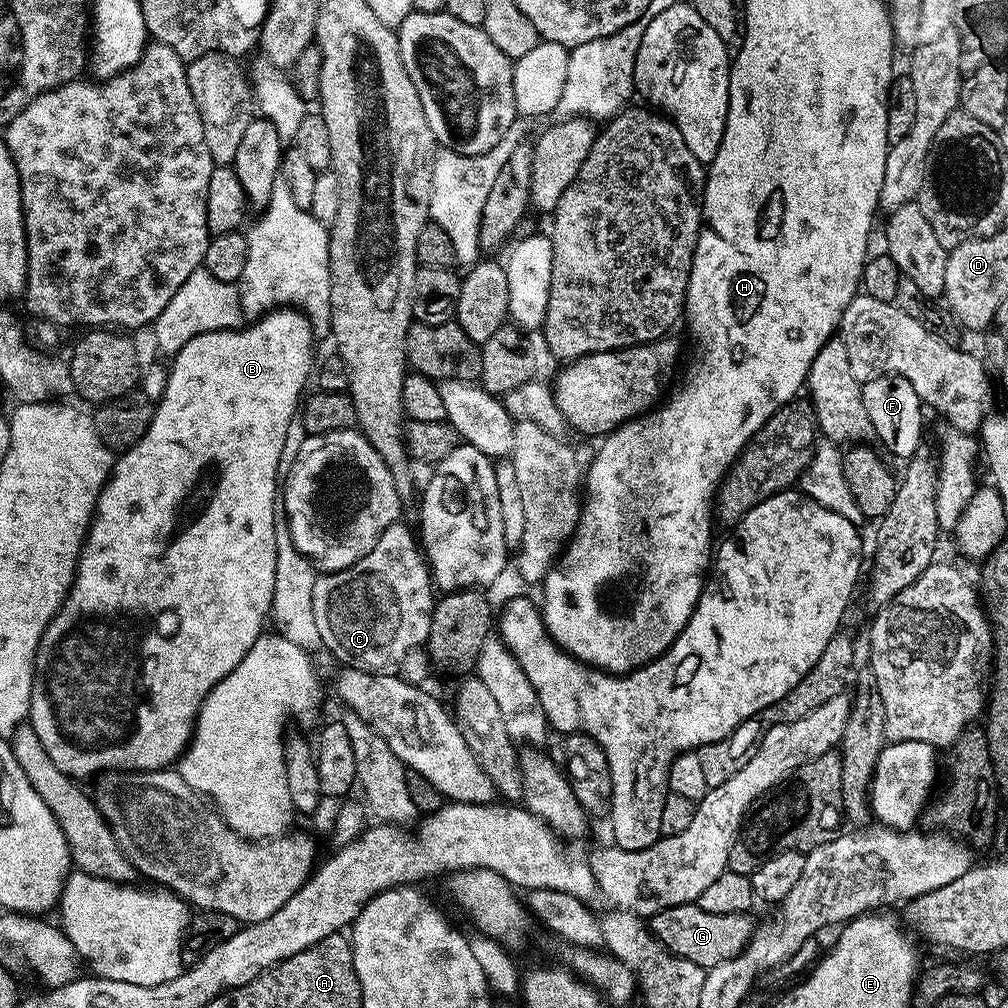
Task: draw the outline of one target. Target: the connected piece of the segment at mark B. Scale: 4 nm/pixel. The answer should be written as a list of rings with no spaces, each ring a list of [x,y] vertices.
[[[286,307],[277,308],[239,330],[207,332],[206,334],[198,334],[198,338],[190,338],[190,342],[186,342],[186,346],[182,346],[182,350],[176,353],[171,361],[164,396],[155,405],[152,421],[146,430],[146,434],[133,448],[129,448],[113,463],[112,475],[104,483],[104,488],[100,491],[100,497],[96,500],[96,514],[92,518],[88,535],[84,538],[84,548],[80,551],[80,561],[76,563],[76,574],[72,578],[72,589],[68,592],[64,605],[56,611],[56,617],[48,623],[42,634],[40,645],[36,651],[36,672],[32,676],[32,701],[28,711],[28,720],[32,725],[34,734],[38,734],[38,742],[42,742],[42,750],[46,750],[46,754],[50,754],[50,762],[54,762],[54,766],[58,766],[58,770],[62,770],[66,775],[73,778],[81,778],[80,776],[96,778],[103,773],[112,771],[154,772],[175,765],[186,751],[186,742],[192,738],[192,730],[196,726],[196,717],[199,716],[200,707],[204,705],[204,700],[210,694],[210,690],[214,690],[214,686],[218,686],[218,682],[222,682],[222,678],[226,678],[226,674],[230,674],[230,670],[234,670],[234,666],[238,666],[238,662],[242,662],[242,658],[246,658],[246,654],[252,649],[256,639],[265,631],[264,619],[266,621],[269,619],[275,592],[275,528],[278,519],[278,480],[276,484],[276,476],[281,475],[280,459],[282,458],[282,450],[286,446],[286,434],[301,411],[302,397],[305,395],[304,387],[310,384],[310,377],[314,372],[312,336],[314,337],[314,329],[311,319],[303,311]]]

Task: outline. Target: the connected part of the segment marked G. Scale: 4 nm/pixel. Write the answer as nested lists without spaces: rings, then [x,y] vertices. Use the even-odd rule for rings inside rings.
[[[679,904],[654,913],[650,927],[663,948],[676,956],[686,958],[705,970],[734,958],[750,942],[754,931],[753,917],[746,912],[738,914],[706,914],[695,904]]]

